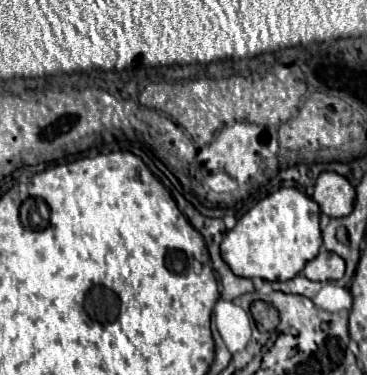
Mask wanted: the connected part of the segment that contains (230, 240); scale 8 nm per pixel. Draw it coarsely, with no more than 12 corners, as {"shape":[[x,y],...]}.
{"shape":[[259,200],[221,242],[241,278],[287,282],[319,254],[319,206]]}

